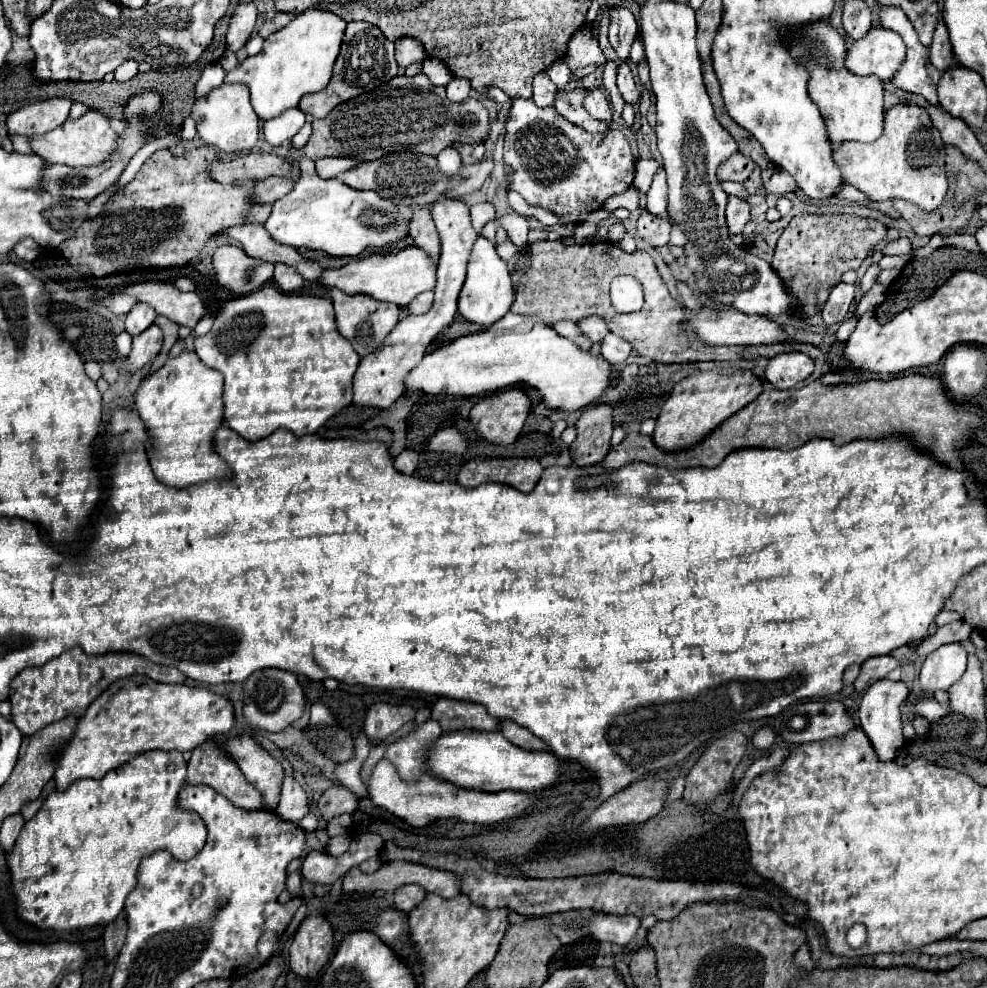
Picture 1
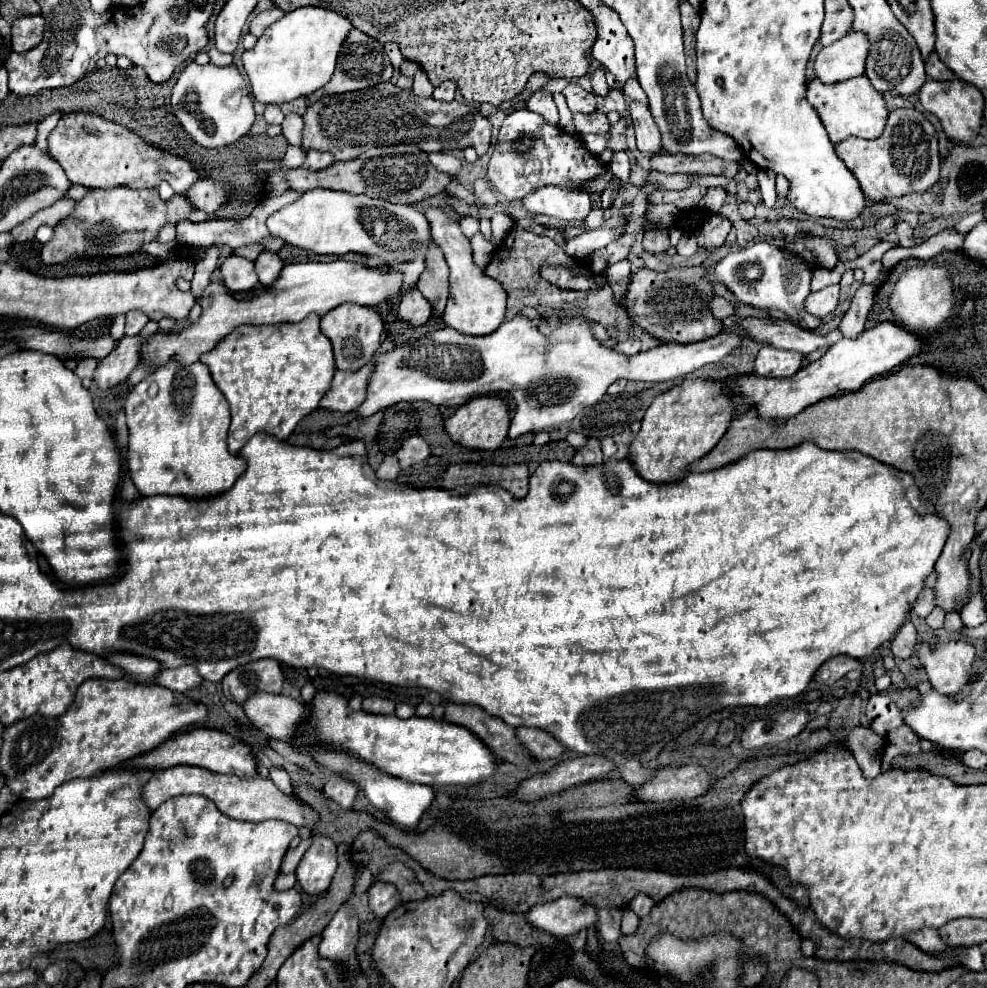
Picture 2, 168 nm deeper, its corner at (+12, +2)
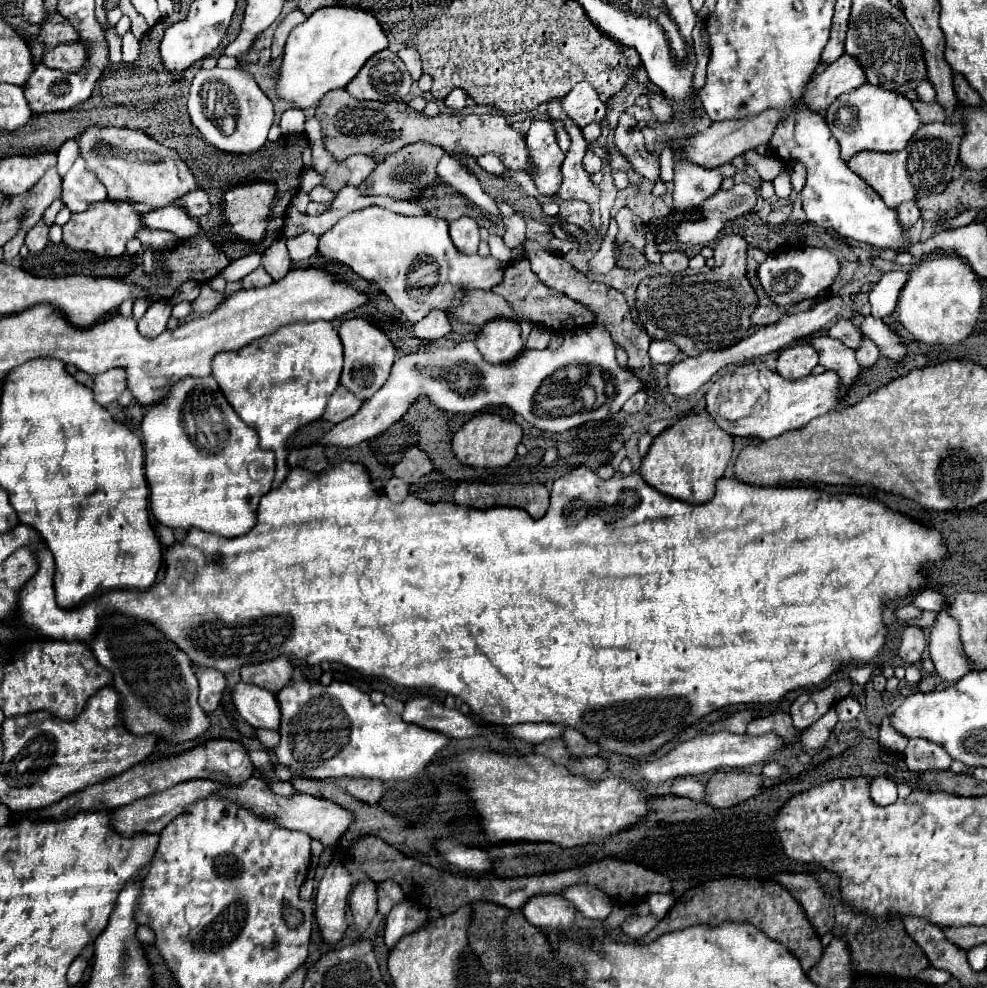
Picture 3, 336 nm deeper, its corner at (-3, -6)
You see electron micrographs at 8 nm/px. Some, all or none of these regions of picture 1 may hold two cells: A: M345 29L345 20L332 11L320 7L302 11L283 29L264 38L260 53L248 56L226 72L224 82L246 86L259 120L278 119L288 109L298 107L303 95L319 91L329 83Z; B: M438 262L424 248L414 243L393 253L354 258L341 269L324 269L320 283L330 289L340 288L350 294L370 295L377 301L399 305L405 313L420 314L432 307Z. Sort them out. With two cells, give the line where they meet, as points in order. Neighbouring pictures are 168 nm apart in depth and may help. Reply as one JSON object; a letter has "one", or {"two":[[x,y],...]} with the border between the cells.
{"A":"one","B":{"two":[[433,290],[427,289],[417,294],[404,309]]}}

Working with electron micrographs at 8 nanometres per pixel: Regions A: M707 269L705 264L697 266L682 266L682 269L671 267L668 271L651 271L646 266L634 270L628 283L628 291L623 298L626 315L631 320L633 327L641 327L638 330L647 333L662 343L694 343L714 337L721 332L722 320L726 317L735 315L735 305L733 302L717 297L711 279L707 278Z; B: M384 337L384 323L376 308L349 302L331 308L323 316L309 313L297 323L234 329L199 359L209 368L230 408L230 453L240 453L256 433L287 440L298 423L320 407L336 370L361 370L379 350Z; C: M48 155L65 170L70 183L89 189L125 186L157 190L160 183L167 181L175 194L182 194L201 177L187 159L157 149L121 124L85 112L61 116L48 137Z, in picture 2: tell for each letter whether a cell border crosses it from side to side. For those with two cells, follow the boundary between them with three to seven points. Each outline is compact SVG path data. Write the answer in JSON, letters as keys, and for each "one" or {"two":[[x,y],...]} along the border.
{"A":{"two":[[715,295],[710,301],[710,310],[721,320]]},"B":{"two":[[320,316],[320,331],[328,339],[332,348],[333,367],[335,370]]},"C":"one"}

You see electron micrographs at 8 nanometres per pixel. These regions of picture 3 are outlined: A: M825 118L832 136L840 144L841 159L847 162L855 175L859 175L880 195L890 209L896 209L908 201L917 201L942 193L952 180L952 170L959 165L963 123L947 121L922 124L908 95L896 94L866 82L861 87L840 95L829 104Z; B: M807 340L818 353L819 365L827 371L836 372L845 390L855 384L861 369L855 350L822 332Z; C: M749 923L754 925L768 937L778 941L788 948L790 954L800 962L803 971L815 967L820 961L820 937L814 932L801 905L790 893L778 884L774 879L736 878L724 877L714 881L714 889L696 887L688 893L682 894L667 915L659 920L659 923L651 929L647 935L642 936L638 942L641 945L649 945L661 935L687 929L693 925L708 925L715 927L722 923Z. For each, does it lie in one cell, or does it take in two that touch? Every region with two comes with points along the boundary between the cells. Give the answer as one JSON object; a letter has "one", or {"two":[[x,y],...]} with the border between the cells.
{"A":{"two":[[922,124],[900,150],[889,152],[860,150],[846,161]]},"B":"one","C":"one"}

